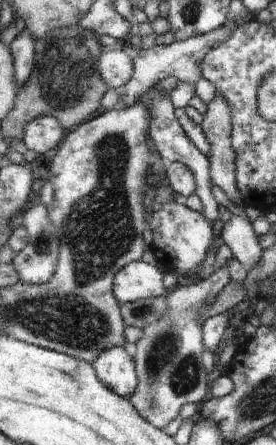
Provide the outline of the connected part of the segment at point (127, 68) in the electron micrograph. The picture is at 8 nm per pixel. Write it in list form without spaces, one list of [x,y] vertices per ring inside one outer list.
[[[123,48],[102,52],[97,62],[99,77],[107,88],[118,91],[130,81],[134,74],[132,55]]]

